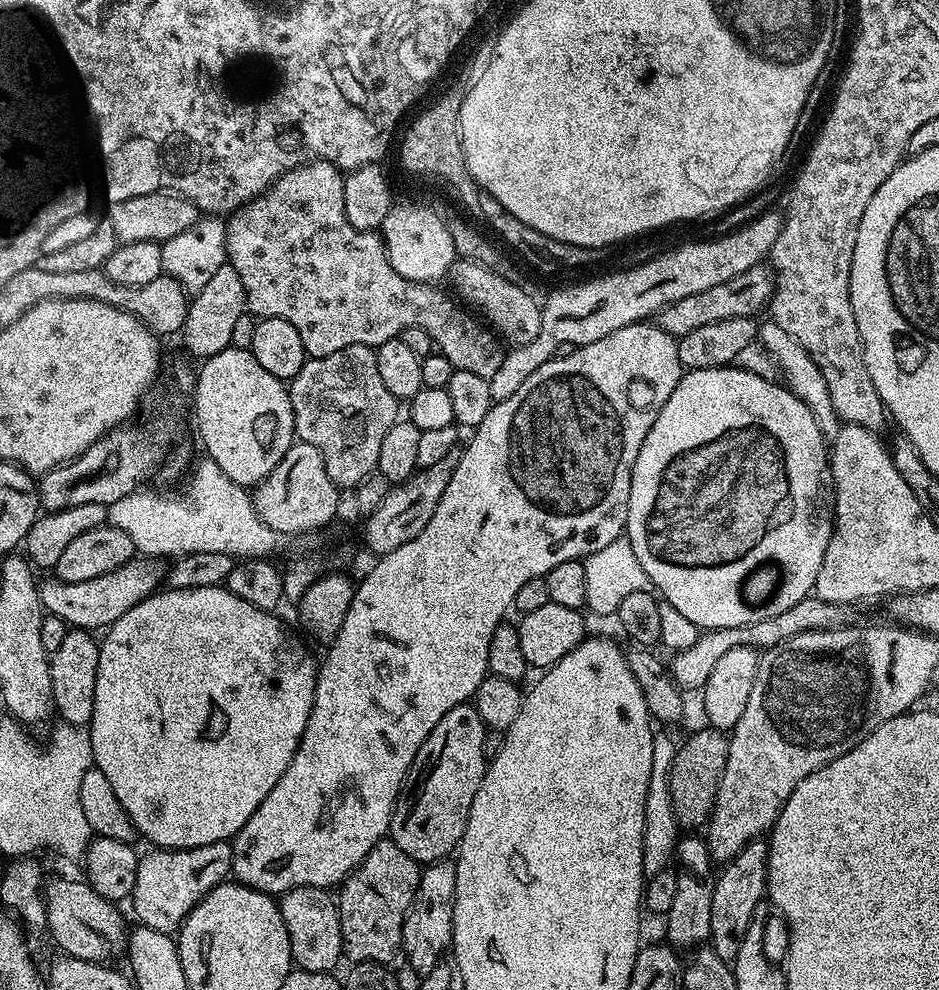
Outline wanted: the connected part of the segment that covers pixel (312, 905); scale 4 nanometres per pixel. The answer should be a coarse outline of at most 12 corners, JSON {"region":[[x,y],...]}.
{"region":[[326,888],[279,897],[297,969],[331,973],[344,956]]}

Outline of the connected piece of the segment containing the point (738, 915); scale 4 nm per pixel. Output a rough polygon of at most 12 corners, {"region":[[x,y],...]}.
{"region":[[768,846],[719,869],[710,945],[731,962],[768,887]]}

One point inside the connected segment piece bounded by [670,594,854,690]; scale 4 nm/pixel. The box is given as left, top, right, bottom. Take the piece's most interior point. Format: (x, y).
(691, 668)

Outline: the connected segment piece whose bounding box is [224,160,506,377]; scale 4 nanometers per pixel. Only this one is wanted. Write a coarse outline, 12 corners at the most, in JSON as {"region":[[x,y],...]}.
{"region":[[299,164],[227,217],[247,311],[309,357],[402,330],[493,376],[497,333],[402,278],[346,218],[345,173]]}

